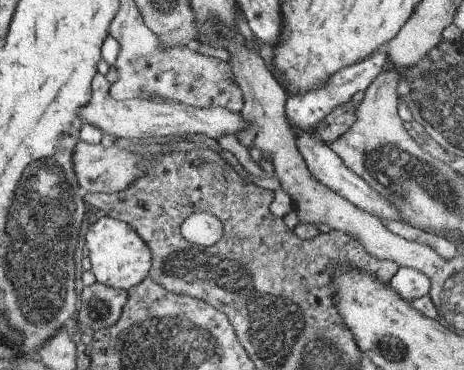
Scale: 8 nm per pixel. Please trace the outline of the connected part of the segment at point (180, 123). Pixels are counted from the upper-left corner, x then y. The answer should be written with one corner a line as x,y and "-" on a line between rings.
96,73
90,84
90,100
88,104
78,108
78,118
83,124
96,126
102,134
114,138
126,138
126,140
140,140
140,138
152,138
152,136
184,136
186,134
202,134
212,140
218,140
220,136
228,134
236,135
236,132
248,128
248,122
242,120
240,113
228,112
226,108
212,106
212,108
194,108
178,101
159,99
145,101
144,99
128,99
124,101
114,100
108,94
108,84
104,75

